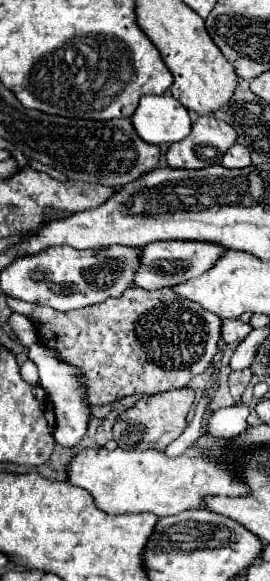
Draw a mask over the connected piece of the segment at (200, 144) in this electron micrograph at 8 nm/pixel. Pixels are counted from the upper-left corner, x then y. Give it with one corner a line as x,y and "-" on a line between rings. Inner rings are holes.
201,115
195,123
193,123
193,129
191,133
179,141
179,143
173,143
167,151
167,163
169,167
175,167
175,169
203,169
203,167
211,167
215,163
221,161
223,153
235,143
235,131
231,125
227,125
225,121
219,121
215,119
213,115

